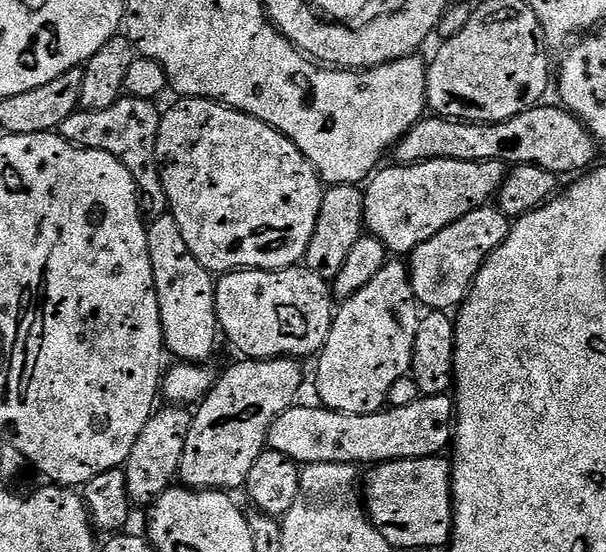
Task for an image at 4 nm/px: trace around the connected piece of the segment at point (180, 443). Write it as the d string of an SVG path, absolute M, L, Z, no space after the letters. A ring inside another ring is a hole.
M184 406L162 408L153 411L142 434L138 434L138 442L134 442L134 450L130 450L130 458L122 465L126 474L126 490L136 506L151 505L167 488L173 487L180 474L182 450L186 450L186 434L190 434L193 413Z

